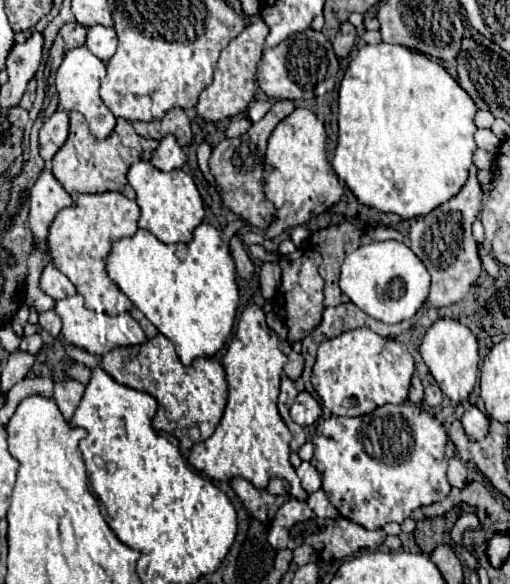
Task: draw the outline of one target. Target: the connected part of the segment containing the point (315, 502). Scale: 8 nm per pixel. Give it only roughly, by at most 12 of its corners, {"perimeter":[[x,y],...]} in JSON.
{"perimeter":[[321,489],[309,495],[307,505],[317,517],[339,519],[341,513]]}

